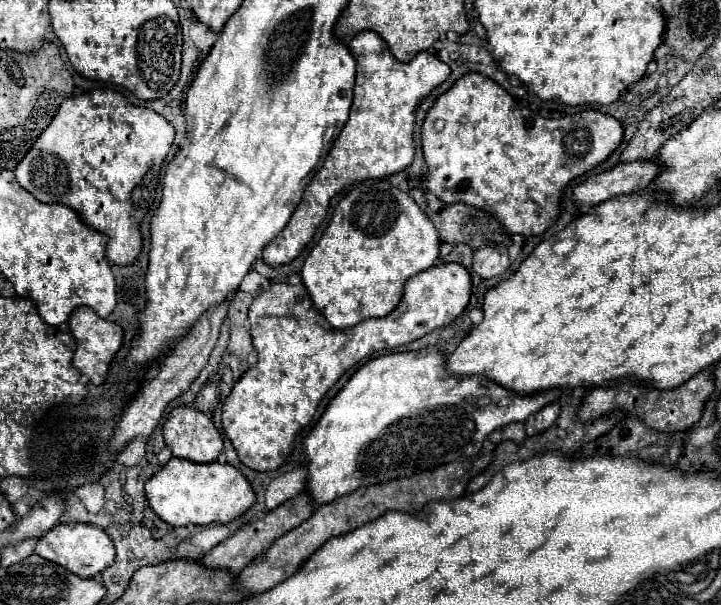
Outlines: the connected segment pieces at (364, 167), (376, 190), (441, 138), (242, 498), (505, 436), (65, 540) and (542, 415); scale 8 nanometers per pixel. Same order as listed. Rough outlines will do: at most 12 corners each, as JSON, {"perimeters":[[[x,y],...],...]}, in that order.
{"perimeters":[[[374,32],[356,58],[350,118],[270,266],[312,240],[330,198],[414,158],[416,106],[450,76],[432,52],[398,62]],[[392,184],[334,208],[300,276],[332,328],[390,314],[438,232]],[[466,74],[422,122],[426,188],[520,236],[622,124]],[[170,458],[148,482],[170,526],[226,524],[256,500],[230,464]],[[522,422],[508,424],[490,434],[494,444],[526,438]],[[56,524],[34,550],[80,578],[114,562],[108,534]],[[544,406],[526,420],[530,436],[548,430],[560,414],[560,406]]]}

